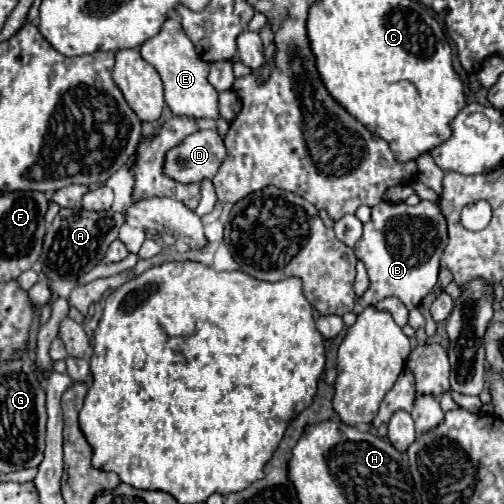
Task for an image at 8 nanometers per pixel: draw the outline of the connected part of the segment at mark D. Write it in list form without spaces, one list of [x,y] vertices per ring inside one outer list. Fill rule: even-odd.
[[[202,129],[166,151],[164,175],[178,183],[200,183],[202,179],[212,179],[224,159],[226,147],[220,133]]]

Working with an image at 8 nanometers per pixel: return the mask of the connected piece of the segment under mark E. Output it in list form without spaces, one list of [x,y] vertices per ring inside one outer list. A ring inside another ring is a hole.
[[[168,17],[164,23],[162,31],[154,37],[148,39],[140,47],[142,57],[156,67],[156,71],[162,77],[164,83],[164,99],[170,111],[176,117],[192,117],[192,119],[218,119],[218,91],[210,85],[208,81],[208,69],[210,65],[202,61],[192,47],[192,41],[184,33],[180,21],[176,17]]]

